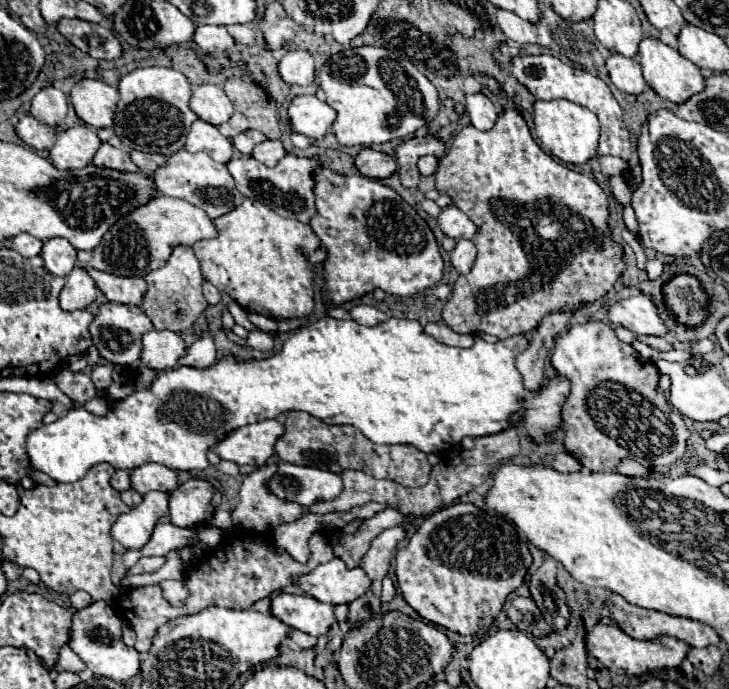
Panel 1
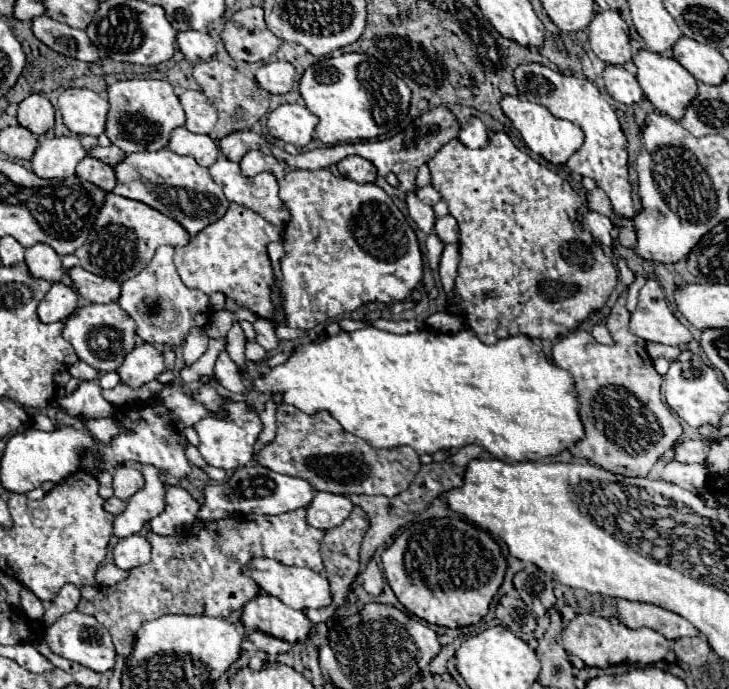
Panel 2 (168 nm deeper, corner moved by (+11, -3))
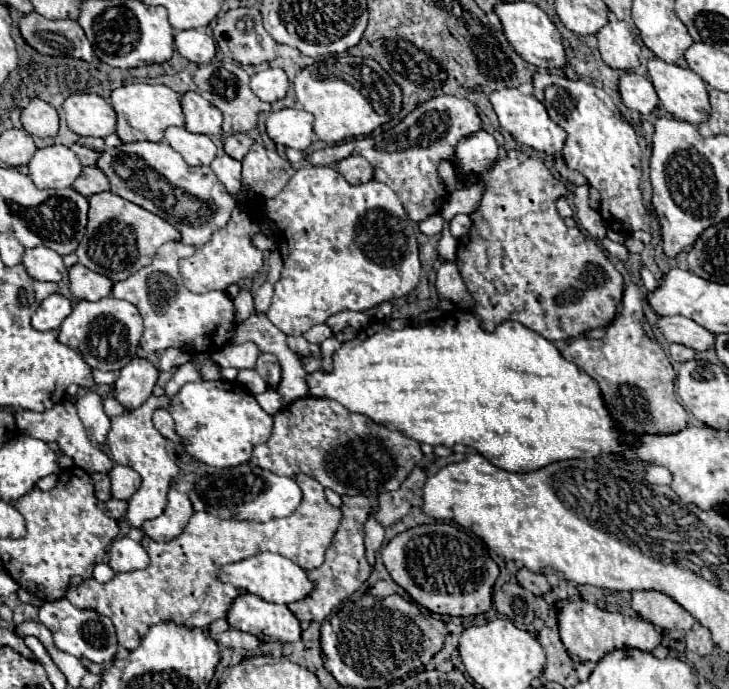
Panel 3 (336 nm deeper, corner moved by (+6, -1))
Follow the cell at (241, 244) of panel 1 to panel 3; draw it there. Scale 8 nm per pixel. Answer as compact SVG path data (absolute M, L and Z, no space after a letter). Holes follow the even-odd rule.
M236 206L230 222L224 228L220 228L210 238L210 242L196 248L194 256L184 258L180 262L184 286L190 292L202 294L202 292L210 292L210 290L226 290L230 284L236 284L242 278L254 278L264 264L262 252L258 248L254 248L254 244L252 244L252 234L256 234L256 232L260 232L258 224L250 218L250 214L242 206Z

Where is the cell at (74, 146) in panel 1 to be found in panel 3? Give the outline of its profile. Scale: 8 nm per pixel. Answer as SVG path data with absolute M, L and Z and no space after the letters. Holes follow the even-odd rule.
M62 144L36 150L28 164L30 180L40 188L68 188L82 172L76 154Z

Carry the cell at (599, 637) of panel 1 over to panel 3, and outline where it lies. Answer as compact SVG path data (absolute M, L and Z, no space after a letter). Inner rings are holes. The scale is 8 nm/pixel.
M578 600L568 602L558 612L558 626L560 626L560 638L570 654L576 654L582 662L598 662L614 648L640 648L646 652L652 652L658 644L662 644L662 634L658 628L642 618L624 616L620 612L608 612L598 608L596 604Z

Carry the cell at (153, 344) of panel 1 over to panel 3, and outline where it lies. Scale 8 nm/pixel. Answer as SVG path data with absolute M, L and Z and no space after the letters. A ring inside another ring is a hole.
M132 358L114 382L114 396L126 410L136 410L150 396L158 380L158 370L148 360Z

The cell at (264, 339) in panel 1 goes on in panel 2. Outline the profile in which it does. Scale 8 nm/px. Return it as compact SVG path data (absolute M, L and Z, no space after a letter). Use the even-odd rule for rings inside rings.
M247 342L247 350L245 350L245 356L247 360L251 362L261 362L265 358L265 348L261 348L257 342Z

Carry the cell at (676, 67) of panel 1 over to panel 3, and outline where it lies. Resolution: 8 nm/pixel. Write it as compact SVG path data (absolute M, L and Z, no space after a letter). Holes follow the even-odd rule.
M652 58L648 62L648 78L654 84L658 98L662 100L662 108L666 112L670 112L674 118L680 118L690 124L702 124L706 120L706 114L710 112L708 92L706 92L704 80L696 72L692 72L690 68L680 68L676 64L668 64L660 58Z

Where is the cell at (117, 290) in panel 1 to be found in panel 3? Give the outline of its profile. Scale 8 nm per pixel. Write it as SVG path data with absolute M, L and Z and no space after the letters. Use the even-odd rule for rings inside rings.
M74 264L70 268L70 292L78 300L96 302L112 292L112 282L106 276L100 276L82 264Z

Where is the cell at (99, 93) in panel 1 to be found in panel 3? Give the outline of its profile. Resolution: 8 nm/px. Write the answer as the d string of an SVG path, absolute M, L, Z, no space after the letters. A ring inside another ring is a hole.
M72 94L64 100L66 122L78 136L106 138L116 132L116 112L98 94Z

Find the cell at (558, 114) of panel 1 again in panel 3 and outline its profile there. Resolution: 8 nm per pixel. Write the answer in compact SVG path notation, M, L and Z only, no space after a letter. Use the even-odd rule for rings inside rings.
M504 88L504 90L496 90L488 96L490 104L494 106L494 112L500 120L500 126L510 132L518 142L534 148L534 150L540 150L540 152L546 152L550 156L560 156L562 152L562 146L564 146L564 140L566 140L566 132L554 124L546 112L546 108L542 106L542 102L538 102L534 96L524 96L520 94L516 88Z

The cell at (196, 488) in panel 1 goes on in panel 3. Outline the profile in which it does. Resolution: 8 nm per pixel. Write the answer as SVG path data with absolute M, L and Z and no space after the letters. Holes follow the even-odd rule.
M170 490L164 514L160 518L146 520L142 524L142 530L154 542L168 542L168 540L176 538L178 534L182 534L182 530L192 514L194 514L194 510L192 510L188 494Z

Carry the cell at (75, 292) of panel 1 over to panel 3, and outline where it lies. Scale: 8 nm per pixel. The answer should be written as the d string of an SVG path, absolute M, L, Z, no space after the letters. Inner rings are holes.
M52 294L50 298L46 298L38 310L32 316L32 326L38 332L46 332L46 330L56 330L60 328L62 320L72 312L72 304L68 298L60 296L60 294Z

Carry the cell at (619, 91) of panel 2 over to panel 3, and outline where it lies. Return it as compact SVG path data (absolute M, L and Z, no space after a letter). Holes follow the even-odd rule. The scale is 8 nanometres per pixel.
M622 72L620 96L630 110L636 110L640 114L652 114L660 104L660 98L656 96L656 90L648 76L638 76L634 72Z

